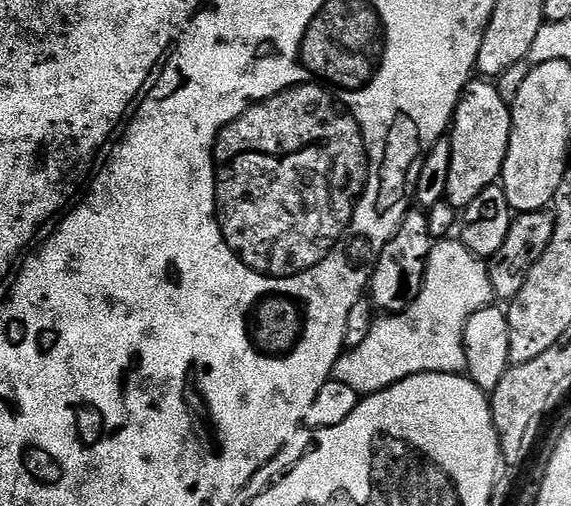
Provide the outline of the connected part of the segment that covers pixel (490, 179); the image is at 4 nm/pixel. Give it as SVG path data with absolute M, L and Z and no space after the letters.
M488 78L469 80L456 113L452 116L450 139L450 179L446 182L444 200L450 207L462 210L486 190L486 186L497 183L506 162L506 150L510 146L512 129L512 109L509 101L502 98L495 83Z

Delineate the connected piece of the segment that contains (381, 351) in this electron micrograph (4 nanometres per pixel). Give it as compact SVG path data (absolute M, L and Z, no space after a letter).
M459 239L433 243L425 266L424 284L403 312L385 315L373 323L362 346L347 349L334 369L334 378L359 394L381 392L423 372L465 371L464 327L475 312L493 303L488 264L466 250Z

